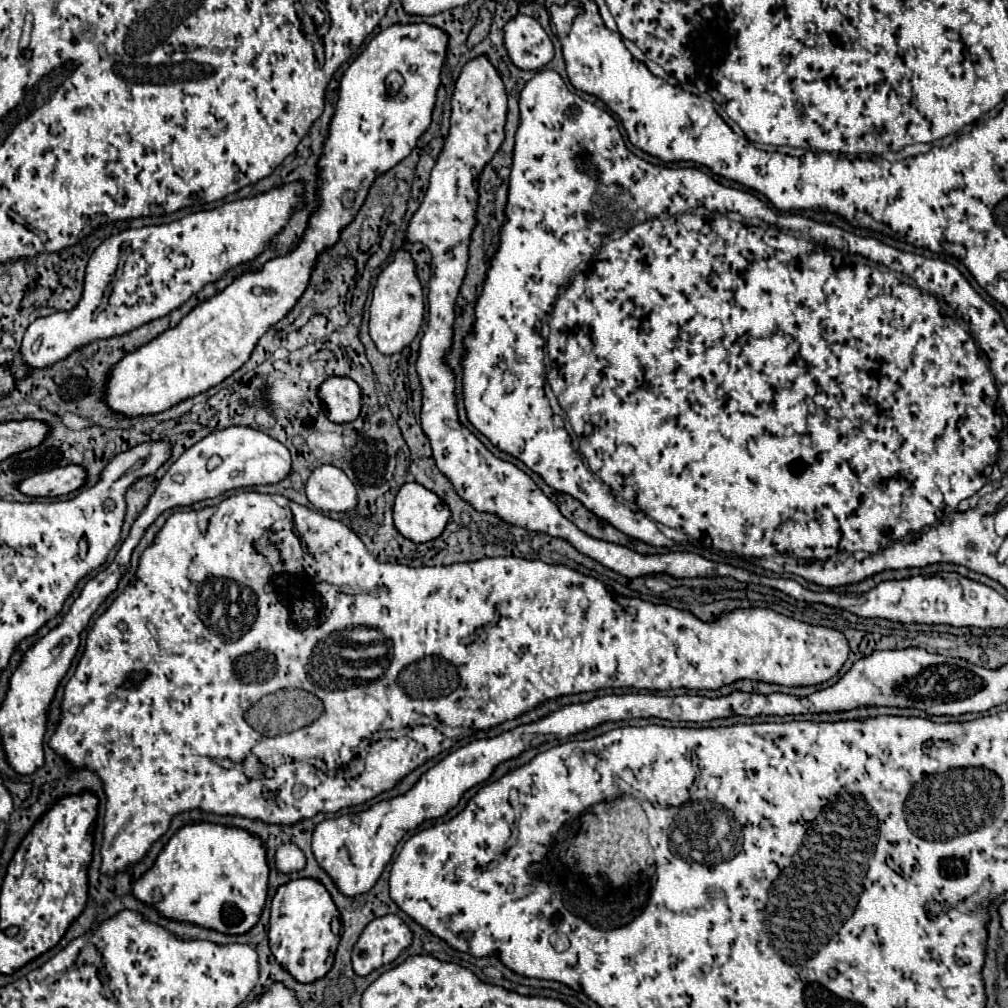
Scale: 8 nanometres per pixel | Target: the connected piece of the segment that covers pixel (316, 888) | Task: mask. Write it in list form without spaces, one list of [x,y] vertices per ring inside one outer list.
[[[301,878],[301,880],[293,880],[287,882],[283,886],[279,886],[273,904],[271,904],[271,926],[269,926],[269,948],[275,956],[275,960],[301,984],[313,984],[315,980],[323,978],[331,966],[333,966],[333,956],[335,950],[339,946],[339,930],[337,924],[339,922],[339,912],[335,908],[335,904],[331,902],[331,896],[327,894],[327,890],[311,880],[311,878]]]

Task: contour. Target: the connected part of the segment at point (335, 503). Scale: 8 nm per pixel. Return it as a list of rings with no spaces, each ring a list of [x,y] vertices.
[[[323,464],[311,470],[309,480],[305,482],[305,492],[315,508],[327,512],[353,510],[357,502],[353,482],[345,476],[343,470],[331,464]]]

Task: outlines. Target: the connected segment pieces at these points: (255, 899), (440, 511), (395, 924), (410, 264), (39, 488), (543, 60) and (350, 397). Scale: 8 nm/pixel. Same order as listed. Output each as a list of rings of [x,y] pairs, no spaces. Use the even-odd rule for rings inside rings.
[[[193,824],[167,842],[153,868],[133,884],[133,896],[153,906],[153,888],[165,888],[163,902],[155,906],[159,916],[237,936],[259,922],[267,898],[267,876],[269,866],[259,838],[239,828]]]
[[[407,482],[393,504],[393,524],[401,536],[417,544],[441,536],[449,520],[447,504],[417,482]]]
[[[383,916],[375,918],[367,924],[363,934],[359,936],[351,962],[357,976],[367,976],[373,970],[391,964],[403,948],[411,944],[411,930],[399,916]]]
[[[401,248],[395,252],[393,261],[381,270],[373,288],[373,300],[369,308],[369,334],[381,354],[397,354],[415,338],[421,326],[421,308],[421,283],[415,274],[415,262],[411,258],[411,252]]]
[[[65,466],[23,478],[17,484],[17,488],[21,494],[31,498],[39,498],[39,496],[55,498],[81,488],[83,480],[85,480],[85,470],[81,466]]]
[[[511,18],[503,28],[503,40],[511,62],[521,70],[539,70],[553,60],[553,44],[535,18]]]
[[[341,376],[327,378],[319,386],[317,396],[325,404],[329,420],[337,424],[353,422],[359,416],[361,392],[351,378],[341,378]]]

